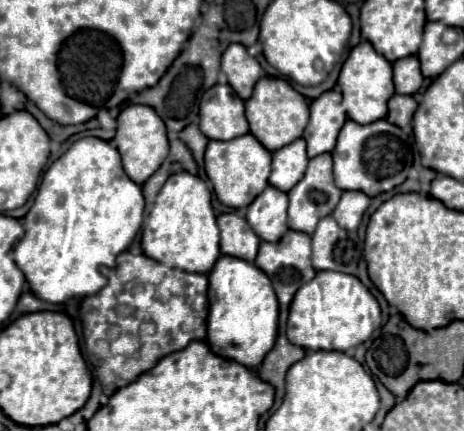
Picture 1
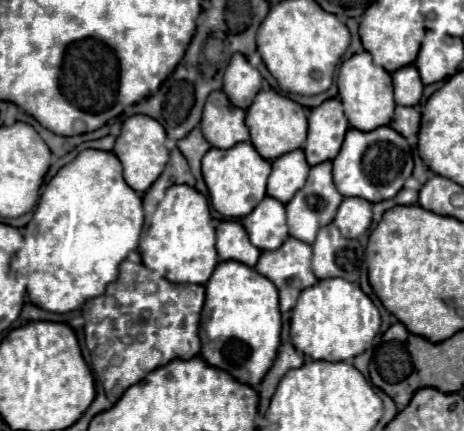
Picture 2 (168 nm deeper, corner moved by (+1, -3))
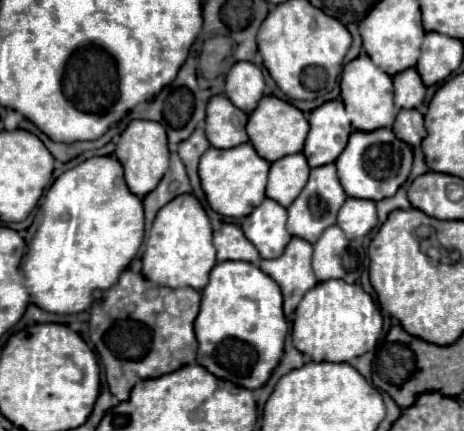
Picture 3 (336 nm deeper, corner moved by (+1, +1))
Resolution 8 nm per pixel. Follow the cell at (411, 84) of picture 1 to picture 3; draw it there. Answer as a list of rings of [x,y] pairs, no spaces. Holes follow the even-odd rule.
[[[415,68],[393,76],[393,84],[395,84],[395,106],[399,110],[417,108],[425,100],[425,86]]]

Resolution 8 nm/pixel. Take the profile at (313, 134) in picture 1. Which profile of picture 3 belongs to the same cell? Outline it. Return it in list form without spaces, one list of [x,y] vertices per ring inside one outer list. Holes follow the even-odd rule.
[[[331,100],[315,108],[309,114],[309,124],[311,124],[311,130],[303,148],[303,154],[307,156],[309,166],[317,168],[317,166],[335,162],[337,156],[347,146],[349,134],[353,132],[353,126],[347,118],[343,102]]]

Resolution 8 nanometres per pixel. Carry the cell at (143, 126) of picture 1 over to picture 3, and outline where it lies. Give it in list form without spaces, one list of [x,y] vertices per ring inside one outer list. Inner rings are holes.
[[[133,120],[121,134],[115,156],[125,168],[125,182],[129,186],[129,190],[135,196],[145,198],[151,190],[155,190],[155,186],[159,184],[159,180],[163,178],[163,174],[169,168],[169,148],[167,148],[167,134],[165,134],[163,126],[159,126],[159,122]]]

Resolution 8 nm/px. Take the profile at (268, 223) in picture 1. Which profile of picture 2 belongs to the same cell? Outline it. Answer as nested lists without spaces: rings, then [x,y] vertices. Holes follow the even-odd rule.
[[[265,196],[257,208],[243,218],[243,226],[249,232],[251,244],[259,250],[277,250],[287,240],[285,204],[277,198]]]

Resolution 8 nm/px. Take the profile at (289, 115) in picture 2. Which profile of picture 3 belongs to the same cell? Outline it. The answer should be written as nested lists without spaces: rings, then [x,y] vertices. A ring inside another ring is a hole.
[[[275,96],[261,98],[259,106],[251,112],[249,124],[247,124],[247,134],[251,138],[251,144],[255,146],[257,154],[267,162],[275,162],[283,156],[301,152],[305,146],[307,132],[309,132],[309,122],[305,118],[305,114],[301,110],[297,110],[293,104],[289,104],[281,98],[275,98]]]

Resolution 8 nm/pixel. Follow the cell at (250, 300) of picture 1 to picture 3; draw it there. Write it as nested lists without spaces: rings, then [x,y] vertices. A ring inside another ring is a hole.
[[[217,262],[211,270],[209,284],[201,292],[201,310],[195,318],[195,336],[199,342],[197,364],[209,370],[221,380],[229,380],[235,386],[257,390],[261,388],[271,372],[277,368],[283,356],[283,342],[287,336],[287,320],[283,316],[283,296],[273,278],[267,278],[263,270],[249,262]]]

